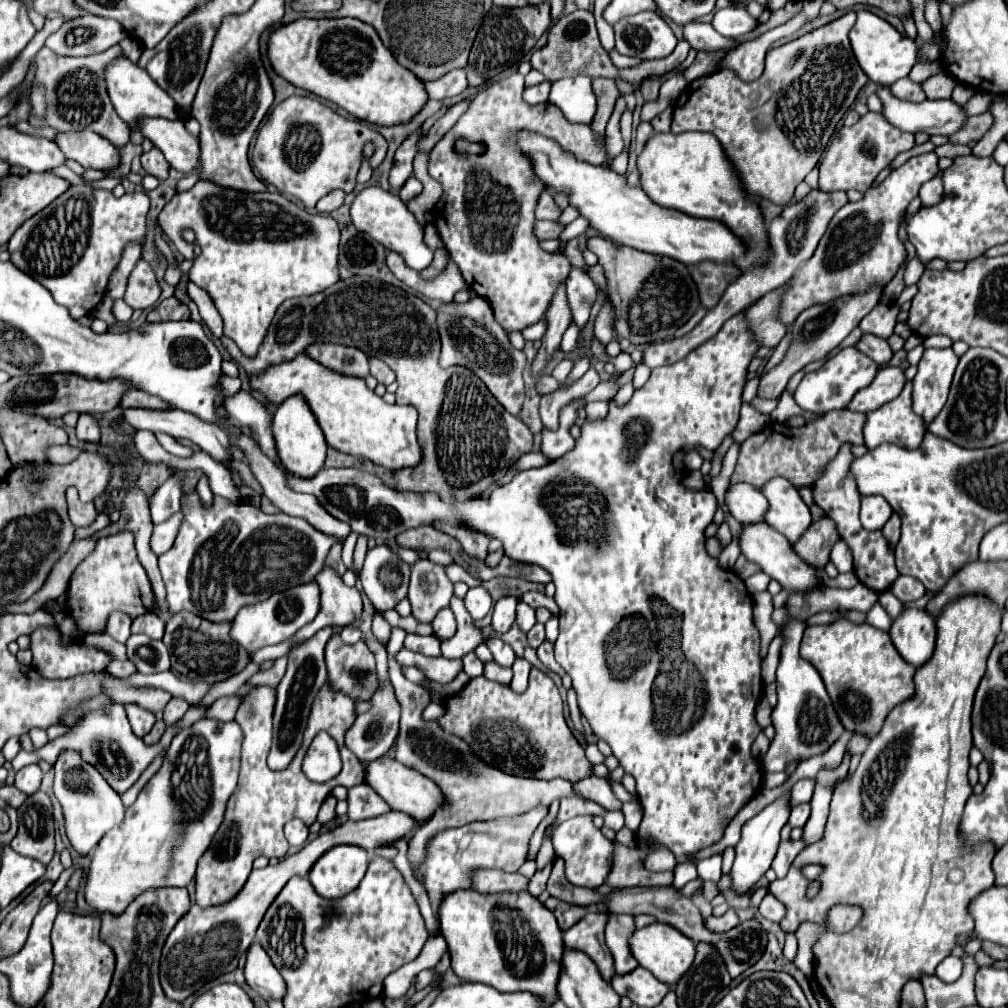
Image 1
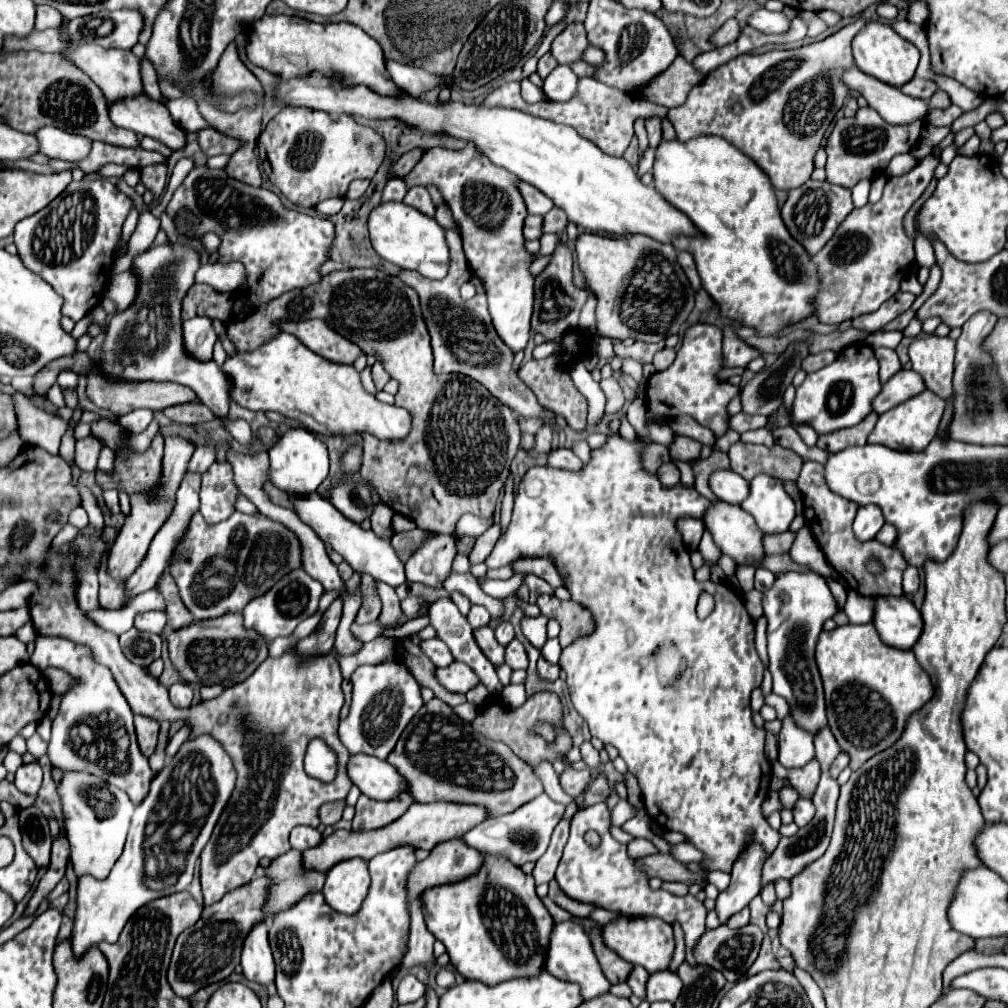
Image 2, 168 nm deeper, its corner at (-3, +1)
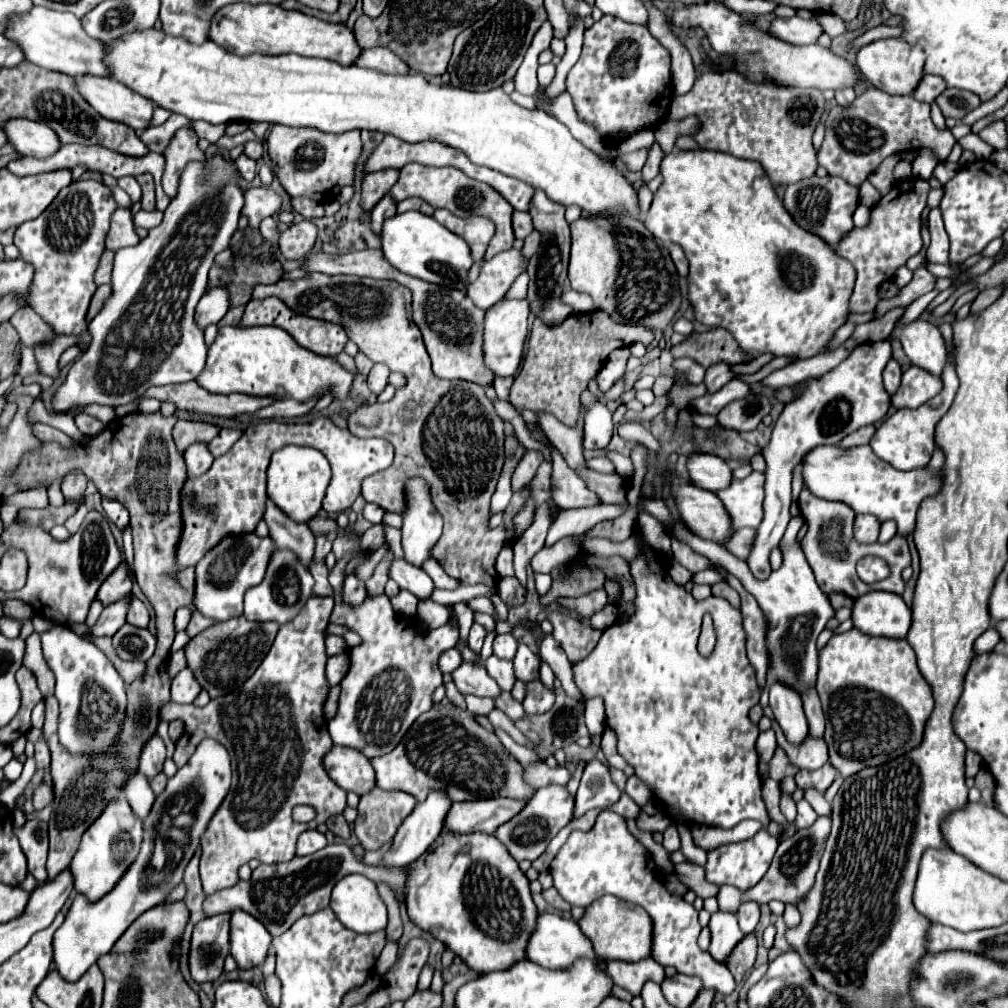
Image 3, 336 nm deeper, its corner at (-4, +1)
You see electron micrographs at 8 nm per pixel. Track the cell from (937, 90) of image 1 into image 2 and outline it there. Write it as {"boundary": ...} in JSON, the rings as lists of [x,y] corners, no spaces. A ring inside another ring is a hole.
{"boundary":[[[937,90],[929,100],[929,108],[949,108],[949,106],[951,106],[951,98],[943,90]]]}

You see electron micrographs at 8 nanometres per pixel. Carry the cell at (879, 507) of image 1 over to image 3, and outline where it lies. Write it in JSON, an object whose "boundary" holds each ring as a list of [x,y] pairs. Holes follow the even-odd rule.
{"boundary":[[[858,514],[856,516],[854,536],[858,542],[862,542],[862,544],[876,542],[878,530],[880,530],[880,520],[876,520],[876,516],[872,516],[872,514]]]}

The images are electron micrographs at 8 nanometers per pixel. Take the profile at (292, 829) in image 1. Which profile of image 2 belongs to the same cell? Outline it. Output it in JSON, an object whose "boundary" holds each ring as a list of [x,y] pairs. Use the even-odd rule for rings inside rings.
{"boundary":[[[295,826],[291,830],[291,848],[295,850],[307,850],[307,848],[315,848],[319,846],[319,842],[323,840],[321,832],[317,828],[307,828],[307,826]]]}

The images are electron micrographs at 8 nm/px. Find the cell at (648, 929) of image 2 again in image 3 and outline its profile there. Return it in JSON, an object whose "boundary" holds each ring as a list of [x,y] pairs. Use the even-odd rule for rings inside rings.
{"boundary":[[[604,896],[586,908],[586,914],[578,922],[582,932],[592,940],[594,952],[600,960],[624,960],[640,962],[650,958],[652,952],[652,918],[640,906],[618,900],[616,896]]]}

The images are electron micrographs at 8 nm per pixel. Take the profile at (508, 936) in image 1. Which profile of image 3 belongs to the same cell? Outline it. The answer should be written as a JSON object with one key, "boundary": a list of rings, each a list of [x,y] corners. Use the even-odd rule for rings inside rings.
{"boundary":[[[442,832],[428,852],[412,862],[406,884],[406,908],[412,922],[430,932],[446,948],[450,948],[462,962],[478,972],[488,974],[494,970],[506,970],[524,960],[524,948],[536,930],[538,908],[530,894],[530,880],[520,870],[518,862],[510,856],[506,846],[490,834],[452,834]]]}

